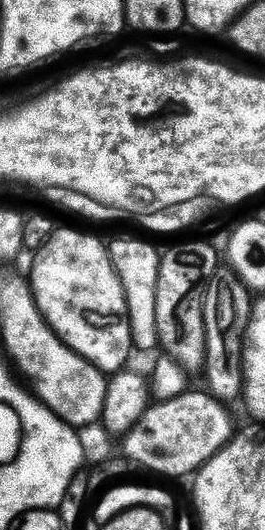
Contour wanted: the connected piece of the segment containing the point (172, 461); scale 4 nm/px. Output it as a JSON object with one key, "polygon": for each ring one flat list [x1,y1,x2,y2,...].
{"polygon":[[186,391,170,401,146,410,142,421,128,433,123,444,127,455,152,471,172,477,191,476,200,470,230,441,234,434,229,409,216,397]]}

